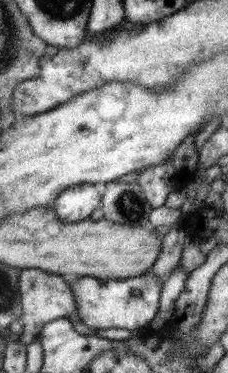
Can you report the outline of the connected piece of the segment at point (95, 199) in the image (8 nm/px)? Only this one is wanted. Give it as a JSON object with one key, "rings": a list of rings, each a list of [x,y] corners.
{"rings":[[[80,183],[62,191],[52,207],[58,219],[74,223],[90,219],[91,213],[101,205],[102,198],[101,186],[94,183]]]}

